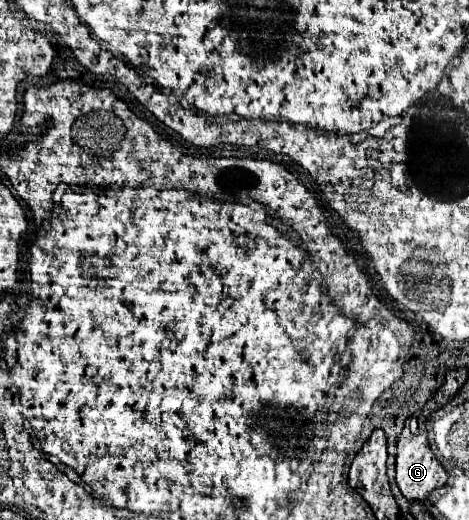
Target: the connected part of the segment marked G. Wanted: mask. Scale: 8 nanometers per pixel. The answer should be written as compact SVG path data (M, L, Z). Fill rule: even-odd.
M404 427L404 431L398 437L398 453L396 453L396 483L402 491L402 495L408 501L426 501L434 489L446 485L446 479L448 479L448 475L446 475L444 467L438 463L438 459L434 457L434 453L428 445L426 431L422 433L422 427L420 427L420 433L412 435L410 429Z

